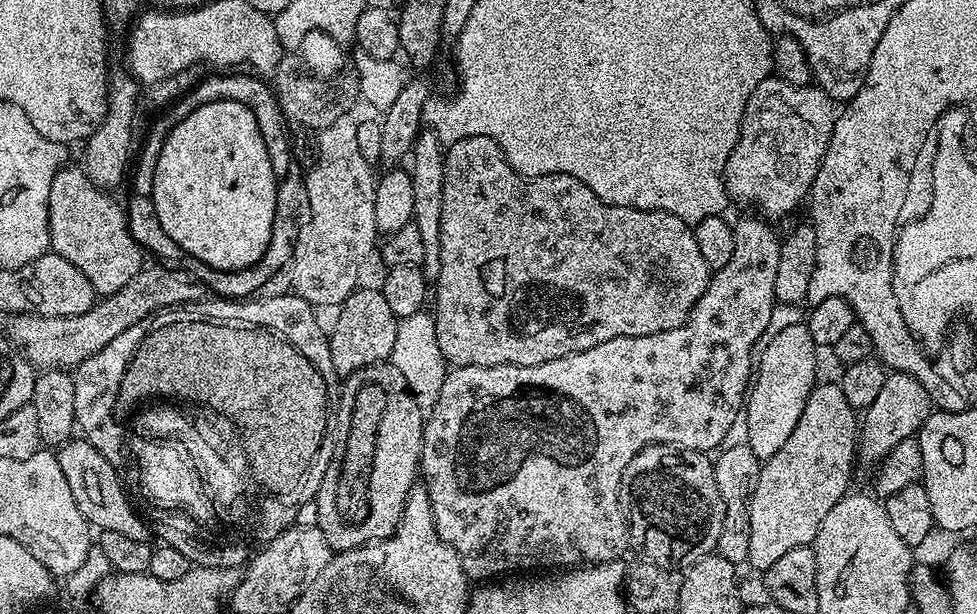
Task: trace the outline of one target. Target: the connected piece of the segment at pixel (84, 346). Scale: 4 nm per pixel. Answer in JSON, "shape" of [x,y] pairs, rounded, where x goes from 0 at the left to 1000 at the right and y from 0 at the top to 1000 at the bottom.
{"shape":[[[176,433],[151,435],[144,435],[143,443],[137,446],[137,453],[133,453],[133,459],[129,459],[129,466],[125,466],[125,472],[113,479],[110,485],[99,487],[98,497],[92,505],[88,505],[88,511],[80,511],[79,515],[13,513],[11,516],[12,542],[10,542],[12,559],[25,575],[25,581],[38,603],[76,603],[81,593],[88,590],[88,583],[92,583],[92,577],[100,577],[100,570],[104,570],[104,564],[108,564],[115,552],[121,550],[121,544],[125,544],[125,537],[137,531],[137,524],[145,524],[150,515],[159,515],[160,510],[164,510],[168,503],[177,503],[181,497],[197,495],[211,482],[210,467],[204,458],[195,456],[187,441],[181,440],[179,443],[176,438],[179,435]]]}

